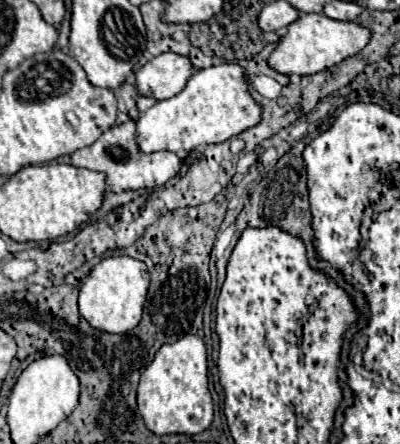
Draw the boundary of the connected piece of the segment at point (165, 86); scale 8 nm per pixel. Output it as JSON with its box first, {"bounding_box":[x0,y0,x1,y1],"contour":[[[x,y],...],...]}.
{"bounding_box":[135,52,193,100],"contour":[[[165,52],[149,60],[135,72],[135,86],[141,96],[153,96],[157,100],[179,94],[193,74],[193,64],[187,56]]]}

